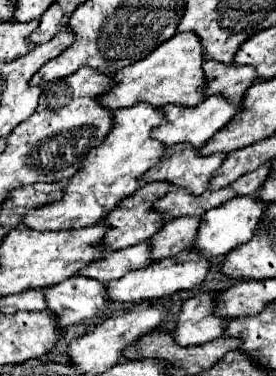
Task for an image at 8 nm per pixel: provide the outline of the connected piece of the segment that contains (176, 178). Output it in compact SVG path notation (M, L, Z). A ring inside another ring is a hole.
M173 145L165 149L161 163L145 173L145 183L167 181L175 187L187 189L191 195L201 195L207 191L209 177L223 163L225 157L227 155L223 153L199 157L197 151L187 145Z

